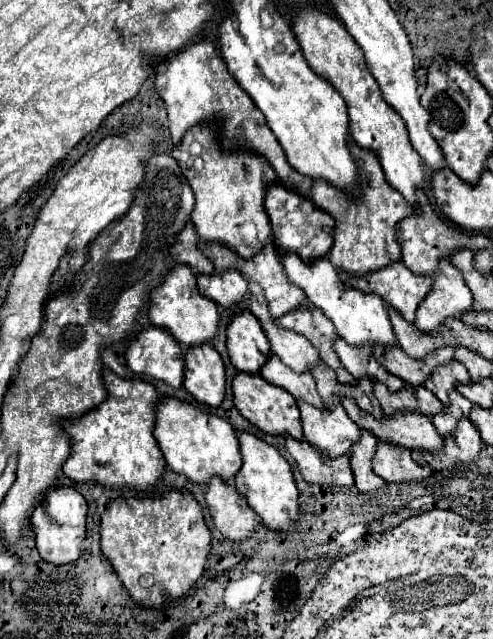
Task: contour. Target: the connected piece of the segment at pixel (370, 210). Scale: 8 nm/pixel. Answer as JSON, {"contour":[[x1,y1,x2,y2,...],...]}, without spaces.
{"contour":[[349,139,349,151,353,153,357,175,361,183,361,197,351,197,343,189,337,189,329,185,327,181,313,181,311,199,313,203,329,211,335,219,335,235,333,235,333,247,329,251,329,261,341,269,349,271,353,275,365,275,369,271,377,271,387,267,389,263,399,261,401,249,395,239,395,225,411,213,411,205,397,193,391,185,385,181,385,173,381,173,381,163,377,161,377,155,369,149,361,149]]}

